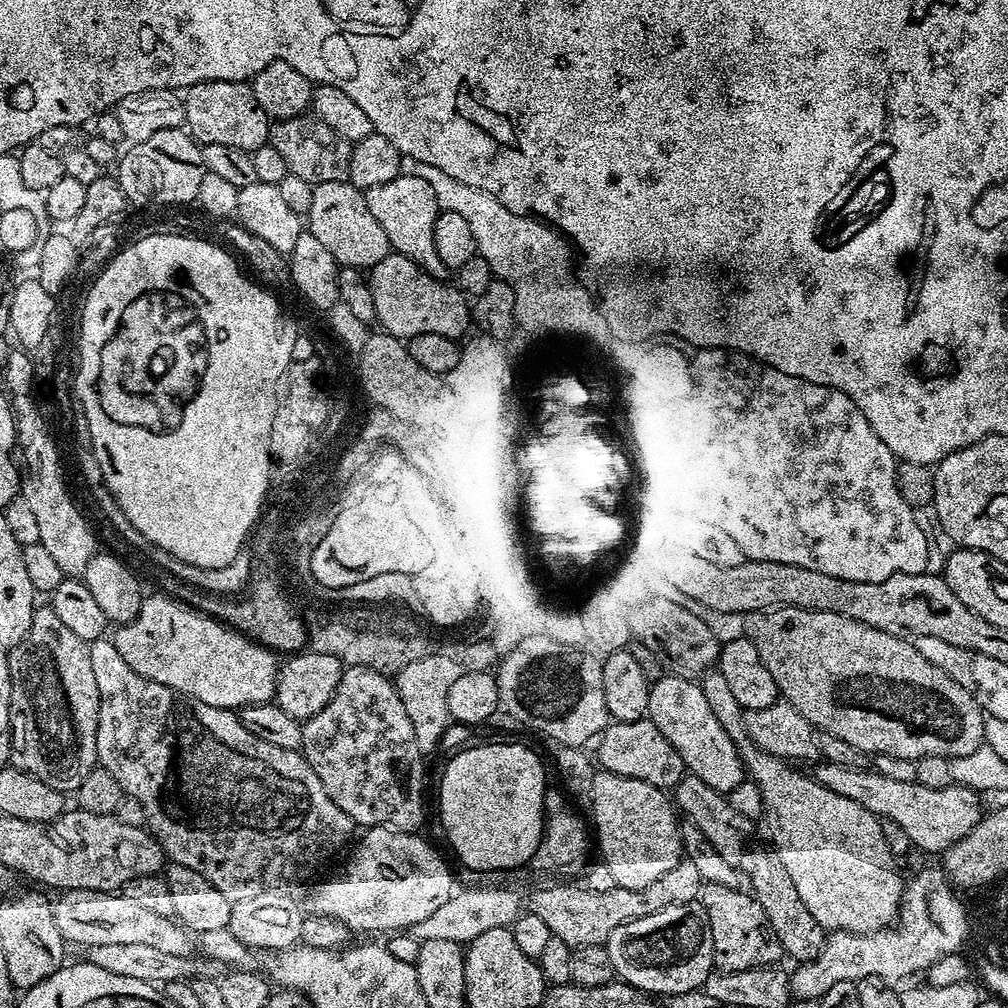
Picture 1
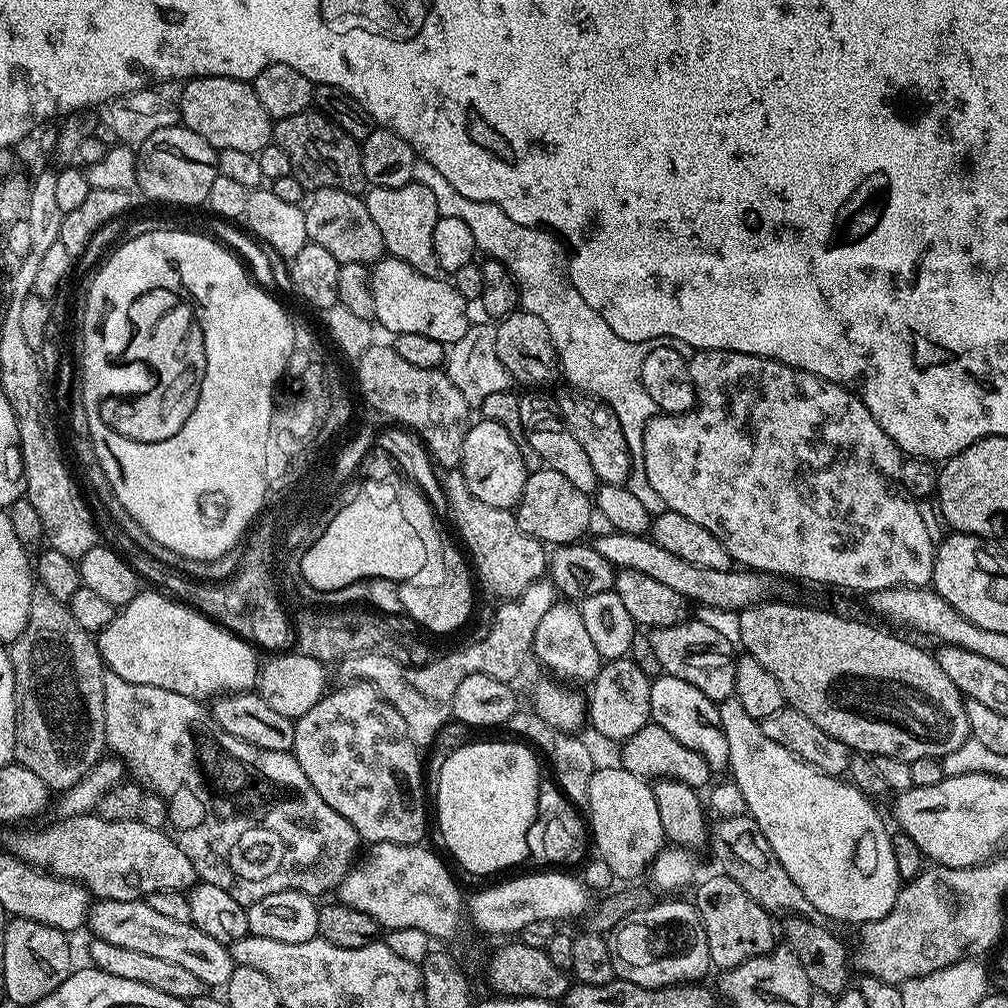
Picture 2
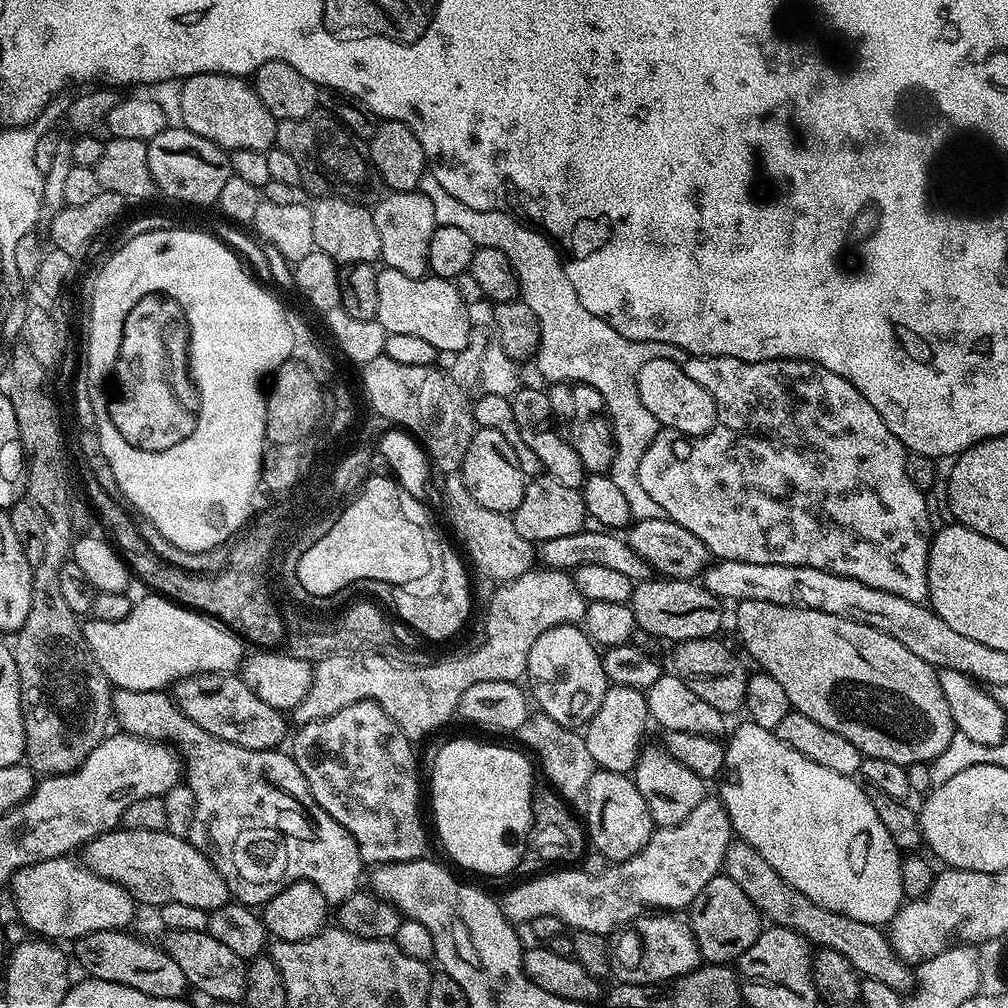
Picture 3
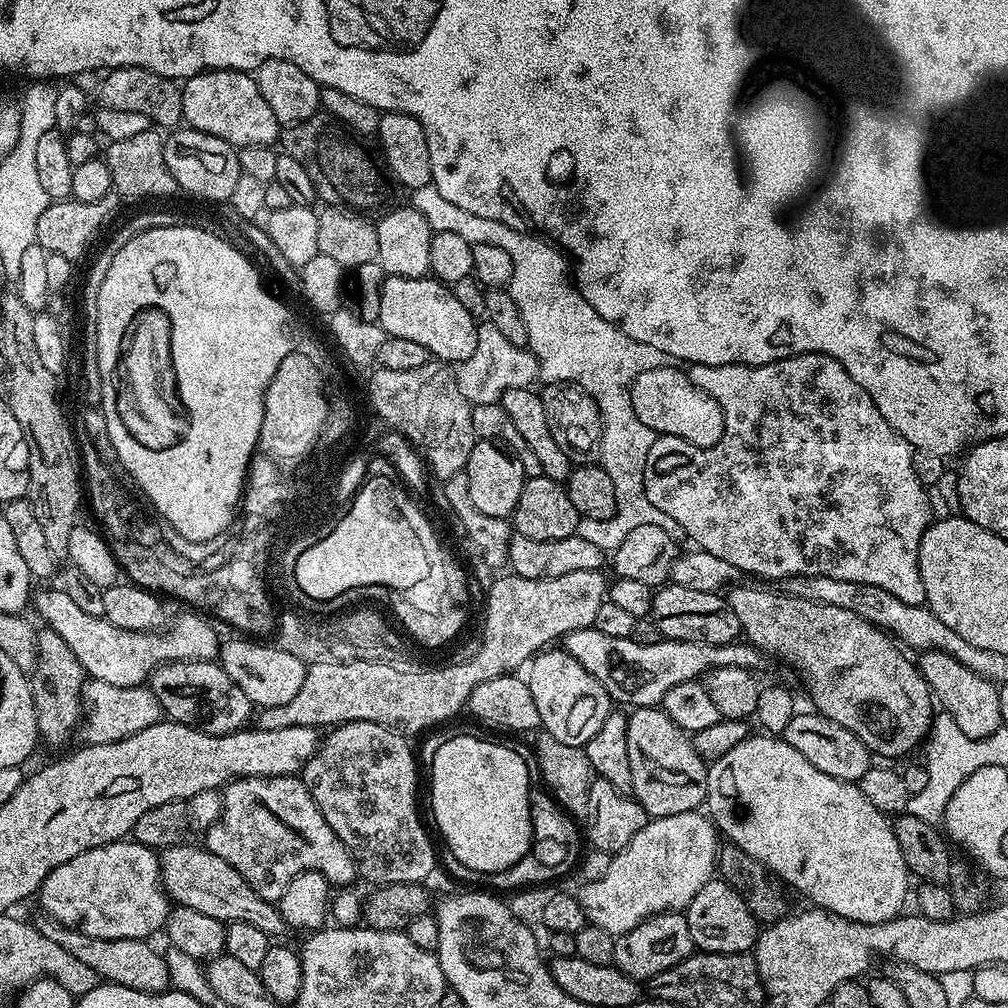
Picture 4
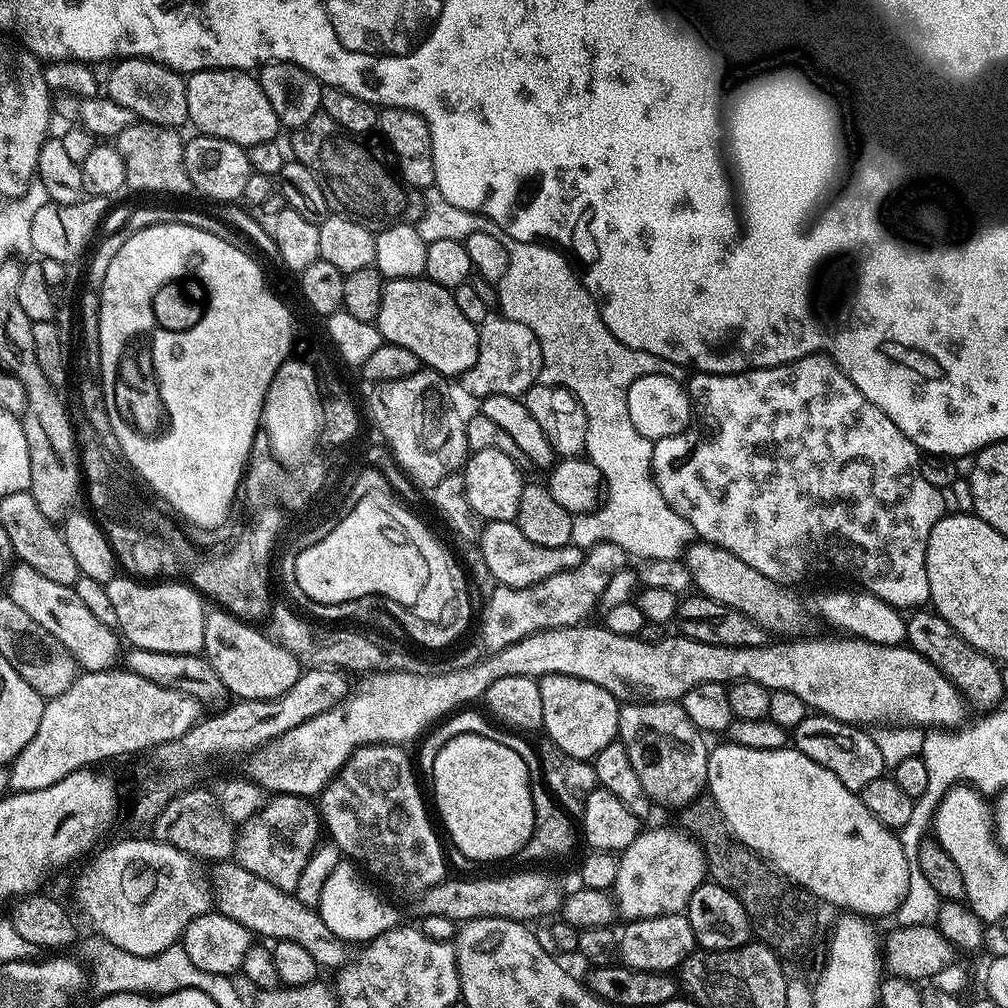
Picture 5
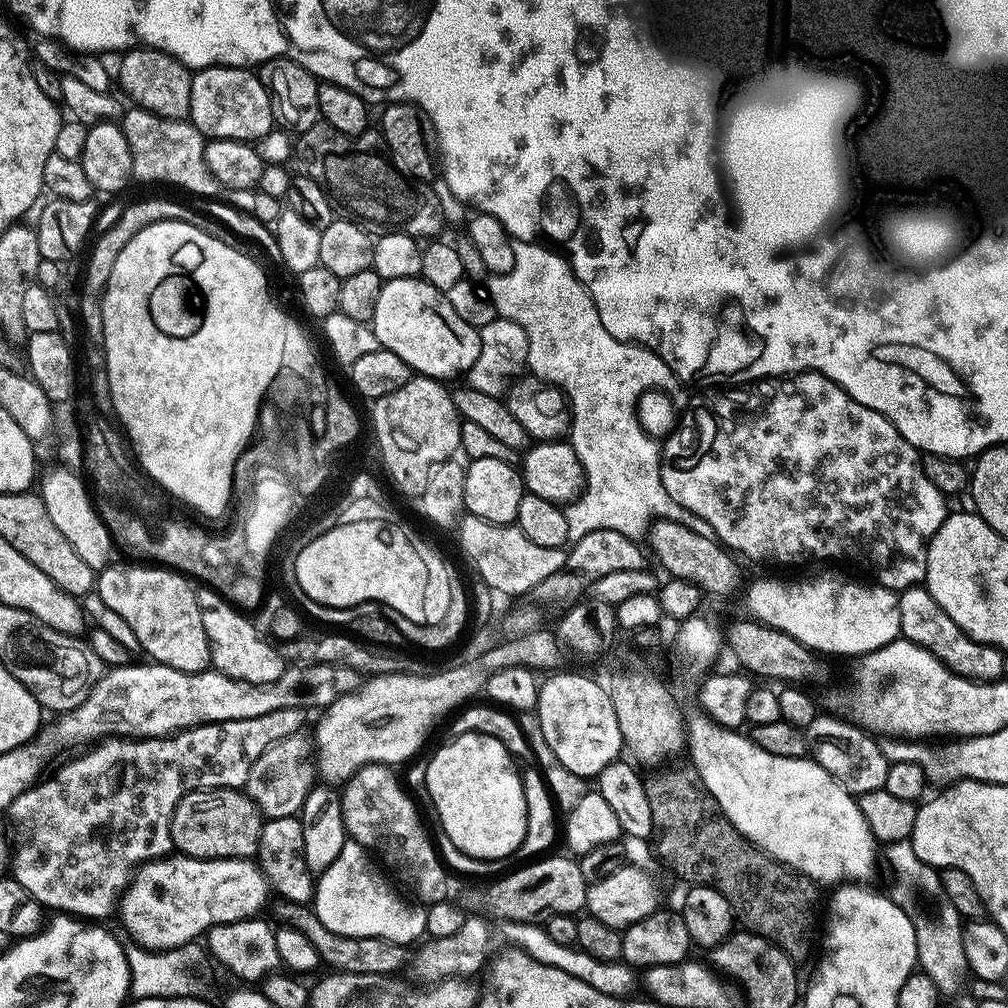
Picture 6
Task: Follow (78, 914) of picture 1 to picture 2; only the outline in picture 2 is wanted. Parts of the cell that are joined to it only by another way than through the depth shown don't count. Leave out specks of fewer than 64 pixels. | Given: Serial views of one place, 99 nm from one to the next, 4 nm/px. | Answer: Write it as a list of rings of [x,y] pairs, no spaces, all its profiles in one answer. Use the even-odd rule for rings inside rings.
[[[97,899],[88,909],[87,927],[92,927],[92,936],[97,940],[122,946],[122,950],[138,950],[138,954],[150,954],[150,958],[162,958],[165,962],[175,962],[186,970],[191,970],[202,978],[205,986],[220,990],[227,985],[234,967],[229,945],[202,934],[189,921],[175,921],[160,914],[143,900],[102,900]]]

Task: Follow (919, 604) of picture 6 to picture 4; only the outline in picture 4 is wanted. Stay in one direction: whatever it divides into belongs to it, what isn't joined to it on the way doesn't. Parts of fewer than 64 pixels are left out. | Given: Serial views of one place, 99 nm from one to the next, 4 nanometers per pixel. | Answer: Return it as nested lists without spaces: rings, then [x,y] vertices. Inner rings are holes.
[[[933,648],[928,652],[919,653],[918,667],[922,678],[926,678],[928,689],[931,690],[935,703],[939,707],[941,704],[944,707],[941,709],[946,715],[954,718],[954,722],[958,722],[958,730],[962,730],[966,738],[975,740],[986,738],[1001,728],[1003,720],[1000,719],[1004,716],[1003,710],[1000,709],[1001,689],[991,680],[982,678],[974,674],[974,670],[962,666],[958,658],[950,658],[950,654]]]

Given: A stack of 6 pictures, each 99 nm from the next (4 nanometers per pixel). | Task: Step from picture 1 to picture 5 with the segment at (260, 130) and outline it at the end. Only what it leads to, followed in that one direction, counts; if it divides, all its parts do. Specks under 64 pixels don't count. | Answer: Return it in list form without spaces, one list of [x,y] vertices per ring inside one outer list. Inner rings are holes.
[[[206,68],[202,72],[191,73],[187,77],[186,106],[191,127],[196,127],[197,133],[222,138],[226,142],[234,142],[243,149],[248,149],[258,142],[270,142],[279,137],[282,125],[278,114],[274,114],[274,106],[270,106],[270,98],[262,90],[259,79],[251,71],[235,68]]]

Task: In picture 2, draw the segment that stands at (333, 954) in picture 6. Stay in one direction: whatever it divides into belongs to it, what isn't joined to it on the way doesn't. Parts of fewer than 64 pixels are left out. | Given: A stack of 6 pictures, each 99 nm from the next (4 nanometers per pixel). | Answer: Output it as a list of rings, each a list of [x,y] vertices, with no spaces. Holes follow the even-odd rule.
[[[99,814],[69,816],[41,832],[28,832],[25,836],[12,836],[7,851],[11,855],[60,876],[84,885],[93,897],[102,900],[143,900],[159,892],[181,892],[191,889],[198,877],[190,858],[182,854],[167,831],[151,828],[140,820],[103,820]]]

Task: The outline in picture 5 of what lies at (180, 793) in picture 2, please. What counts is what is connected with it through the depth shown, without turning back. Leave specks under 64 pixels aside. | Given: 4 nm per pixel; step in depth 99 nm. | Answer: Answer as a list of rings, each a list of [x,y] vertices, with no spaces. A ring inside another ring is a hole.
[[[283,794],[271,799],[239,825],[234,860],[250,870],[250,874],[258,874],[258,878],[266,878],[266,882],[278,886],[278,890],[295,893],[298,878],[302,878],[306,862],[318,847],[316,831],[321,831],[322,822],[311,799]]]

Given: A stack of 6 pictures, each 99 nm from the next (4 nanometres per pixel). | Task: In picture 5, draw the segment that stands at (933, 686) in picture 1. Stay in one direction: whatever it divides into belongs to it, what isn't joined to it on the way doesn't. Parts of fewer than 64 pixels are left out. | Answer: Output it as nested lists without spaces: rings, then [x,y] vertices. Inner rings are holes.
[[[692,542],[684,549],[682,559],[688,572],[692,575],[692,582],[695,591],[702,596],[709,596],[711,600],[720,600],[723,604],[728,604],[734,610],[738,610],[742,614],[746,614],[746,618],[750,618],[758,626],[764,628],[765,633],[772,634],[777,632],[780,638],[796,638],[801,635],[800,632],[804,628],[804,612],[800,609],[800,604],[791,596],[789,589],[783,584],[776,584],[770,578],[766,578],[766,574],[758,574],[758,570],[754,570],[754,566],[746,566],[746,562],[742,562],[742,558],[734,558],[734,554],[730,554],[730,550],[722,550],[713,544],[703,542]]]

